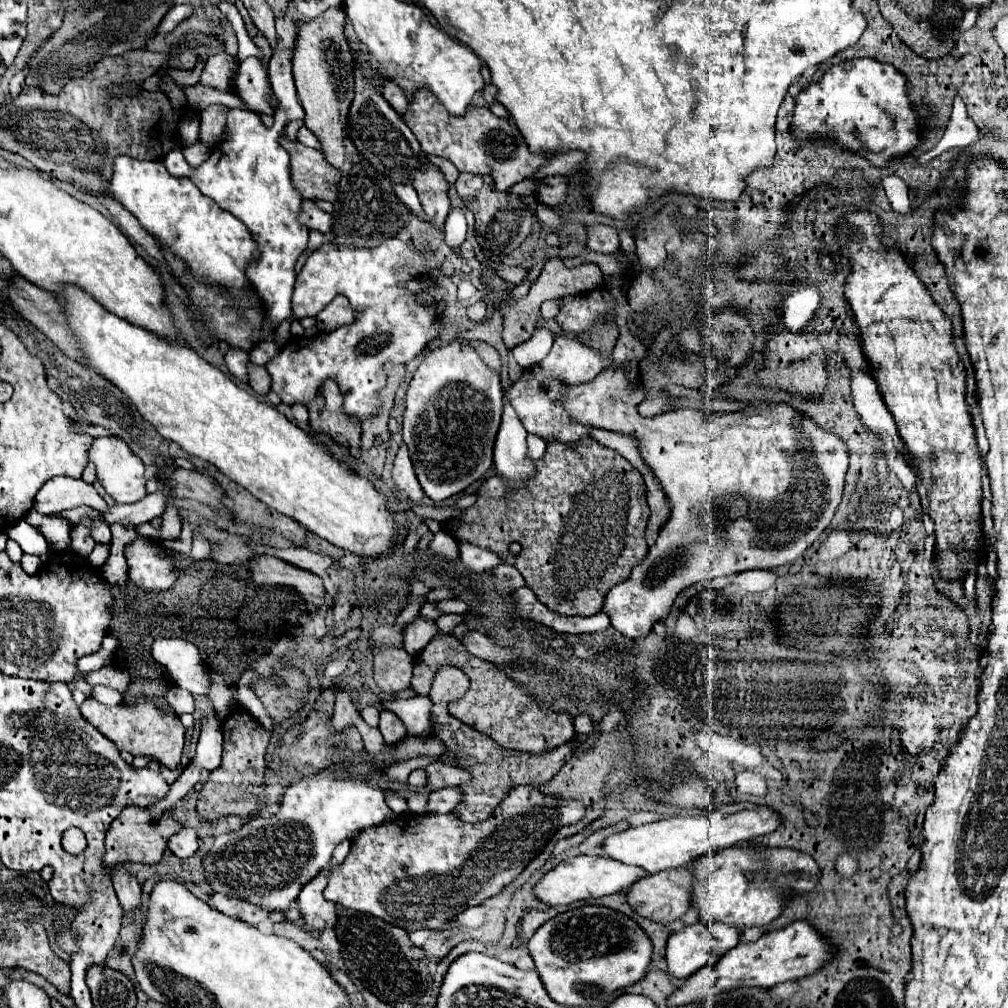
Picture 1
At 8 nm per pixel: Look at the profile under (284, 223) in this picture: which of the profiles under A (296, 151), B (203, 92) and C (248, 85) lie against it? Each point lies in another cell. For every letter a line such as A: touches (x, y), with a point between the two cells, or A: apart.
A: touches (290, 166)
B: touches (237, 108)
C: touches (253, 111)

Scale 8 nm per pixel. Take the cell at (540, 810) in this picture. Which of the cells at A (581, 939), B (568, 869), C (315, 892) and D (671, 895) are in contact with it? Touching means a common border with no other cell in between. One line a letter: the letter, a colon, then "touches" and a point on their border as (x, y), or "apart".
A: apart
B: apart
C: touches (325, 887)
D: apart

